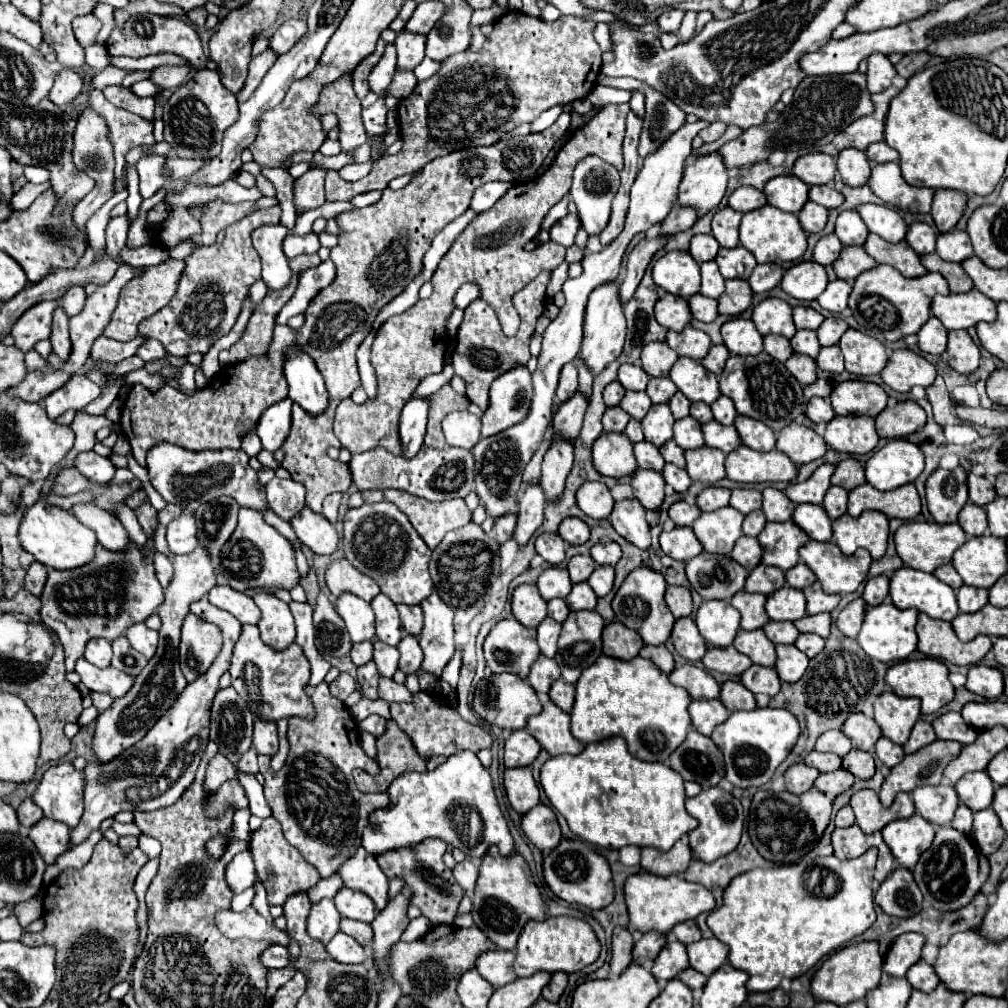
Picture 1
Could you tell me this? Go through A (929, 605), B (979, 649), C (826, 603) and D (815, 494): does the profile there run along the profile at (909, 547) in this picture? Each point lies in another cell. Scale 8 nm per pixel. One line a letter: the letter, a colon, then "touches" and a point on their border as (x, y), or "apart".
A: touches (917, 569)
B: apart
C: apart
D: apart

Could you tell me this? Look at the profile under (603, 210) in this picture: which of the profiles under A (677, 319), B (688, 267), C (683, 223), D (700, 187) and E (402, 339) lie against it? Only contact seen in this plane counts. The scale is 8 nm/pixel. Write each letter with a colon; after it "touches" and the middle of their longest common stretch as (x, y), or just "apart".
A: apart
B: apart
C: apart
D: apart
E: touches (585, 157)

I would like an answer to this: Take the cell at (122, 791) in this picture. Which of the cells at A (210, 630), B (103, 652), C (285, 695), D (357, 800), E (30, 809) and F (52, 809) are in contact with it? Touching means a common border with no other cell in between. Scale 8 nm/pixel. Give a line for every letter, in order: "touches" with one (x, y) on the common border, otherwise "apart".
A: touches (221, 643)
B: apart
C: touches (233, 647)
D: apart
E: apart
F: touches (83, 799)

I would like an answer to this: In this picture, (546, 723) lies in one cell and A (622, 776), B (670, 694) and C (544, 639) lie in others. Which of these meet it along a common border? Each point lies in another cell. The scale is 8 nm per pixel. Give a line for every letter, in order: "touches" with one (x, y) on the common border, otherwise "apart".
A: touches (570, 753)
B: touches (572, 732)
C: apart

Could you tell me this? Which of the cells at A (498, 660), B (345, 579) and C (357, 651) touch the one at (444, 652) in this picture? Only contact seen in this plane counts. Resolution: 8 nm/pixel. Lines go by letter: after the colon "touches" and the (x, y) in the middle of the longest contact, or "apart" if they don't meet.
A: apart
B: apart
C: apart

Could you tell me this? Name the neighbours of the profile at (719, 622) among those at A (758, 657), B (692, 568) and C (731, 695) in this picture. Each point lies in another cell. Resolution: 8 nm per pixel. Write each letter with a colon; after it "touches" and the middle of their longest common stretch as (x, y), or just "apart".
A: touches (735, 637)
B: touches (716, 599)
C: apart

